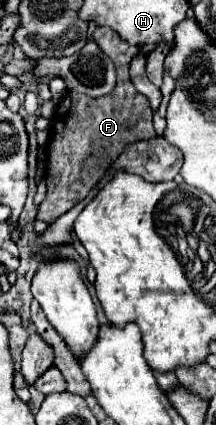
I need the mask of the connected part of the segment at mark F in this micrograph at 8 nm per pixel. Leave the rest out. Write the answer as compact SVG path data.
M98 27L92 39L112 59L116 67L116 87L112 93L102 95L98 99L86 99L86 95L80 93L66 93L64 99L58 103L56 113L52 117L54 135L46 151L50 161L46 175L48 193L46 199L40 203L36 215L46 223L56 221L60 215L84 201L92 187L100 181L108 163L112 163L128 143L156 137L156 131L152 127L152 107L148 105L148 99L132 87L128 75L128 63L132 57L138 55L140 49L124 41L108 27Z

